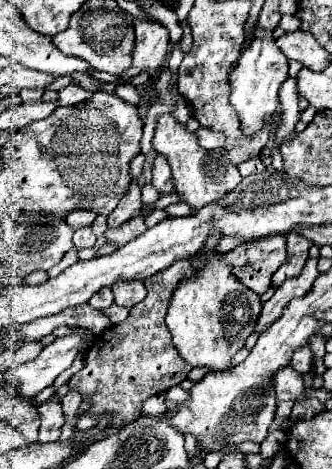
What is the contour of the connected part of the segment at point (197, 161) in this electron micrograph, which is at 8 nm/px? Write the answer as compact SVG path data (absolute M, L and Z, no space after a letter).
M160 115L156 119L154 139L152 147L164 155L172 167L172 177L176 191L184 203L188 203L192 209L198 211L198 207L204 207L212 203L214 199L222 199L226 193L234 191L234 187L240 183L238 169L226 159L226 151L214 149L206 151L198 145L198 139L194 133L190 133L174 115Z

